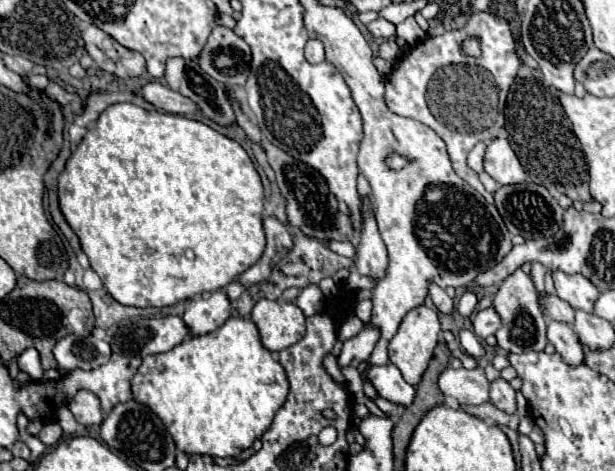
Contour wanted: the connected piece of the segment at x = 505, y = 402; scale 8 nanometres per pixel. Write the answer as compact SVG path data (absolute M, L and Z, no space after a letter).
M497 379L491 383L491 403L505 413L517 413L515 389L505 379Z

